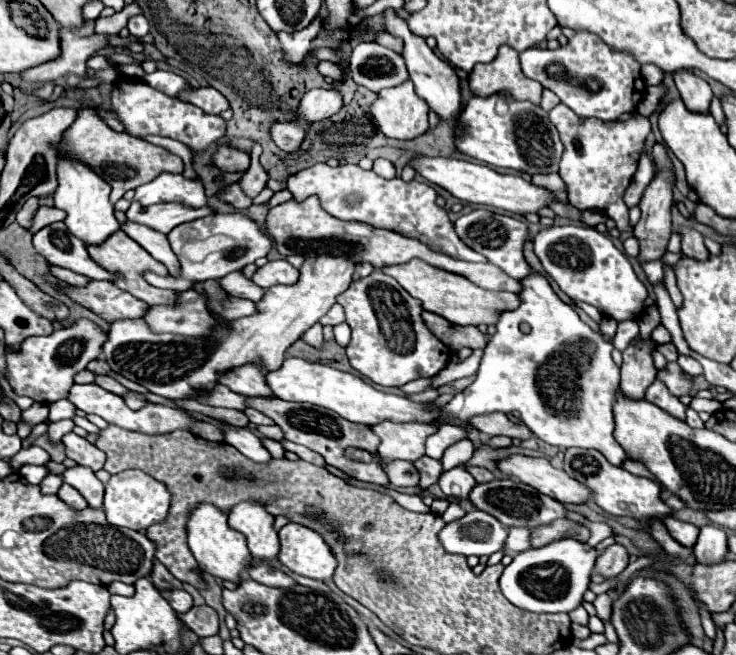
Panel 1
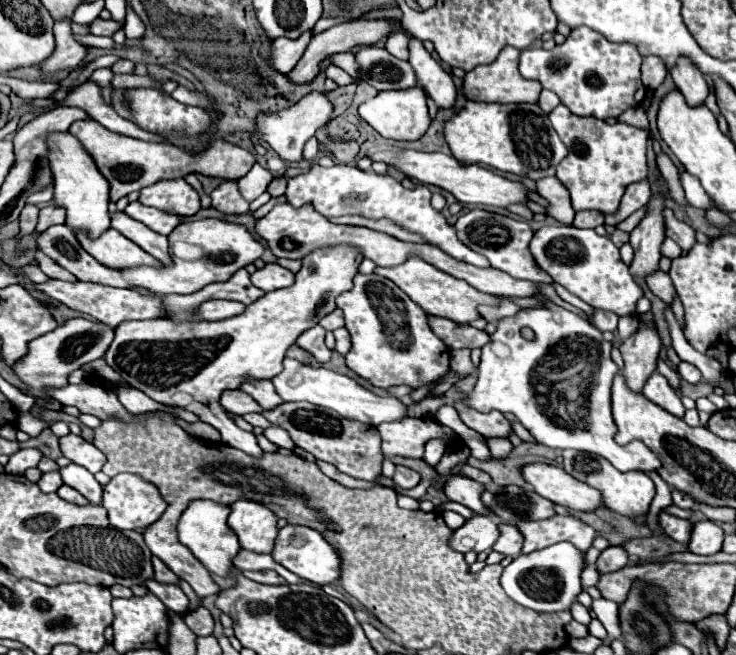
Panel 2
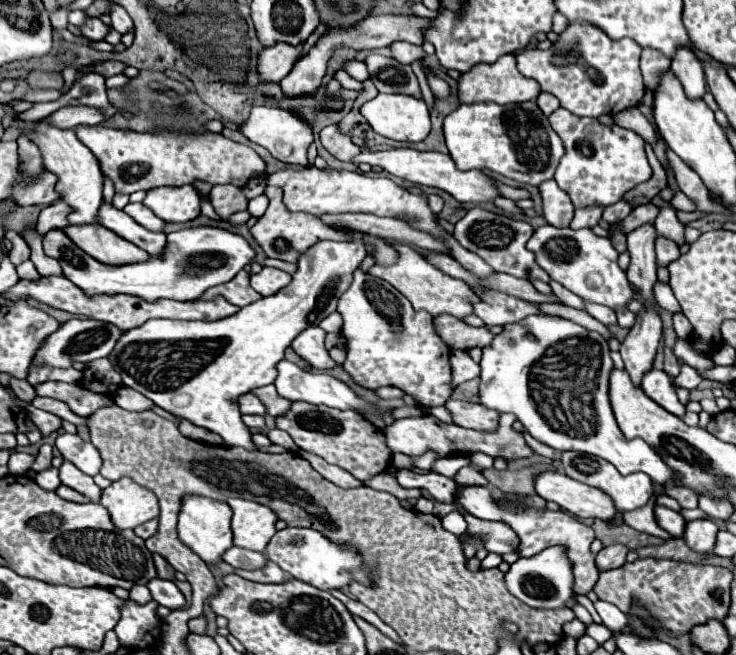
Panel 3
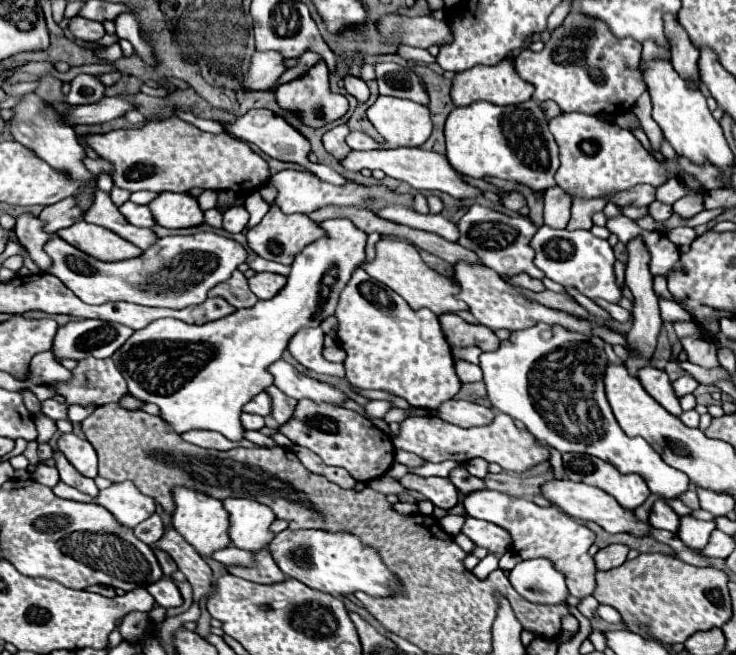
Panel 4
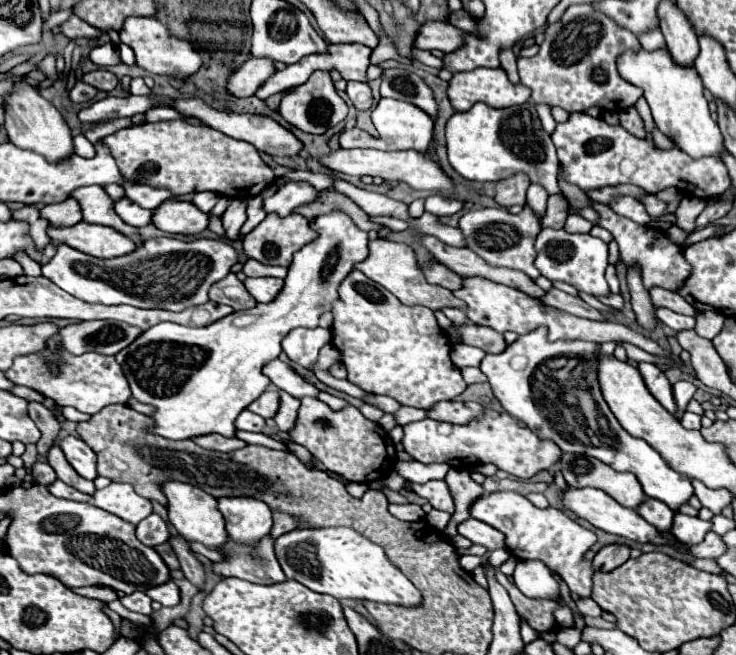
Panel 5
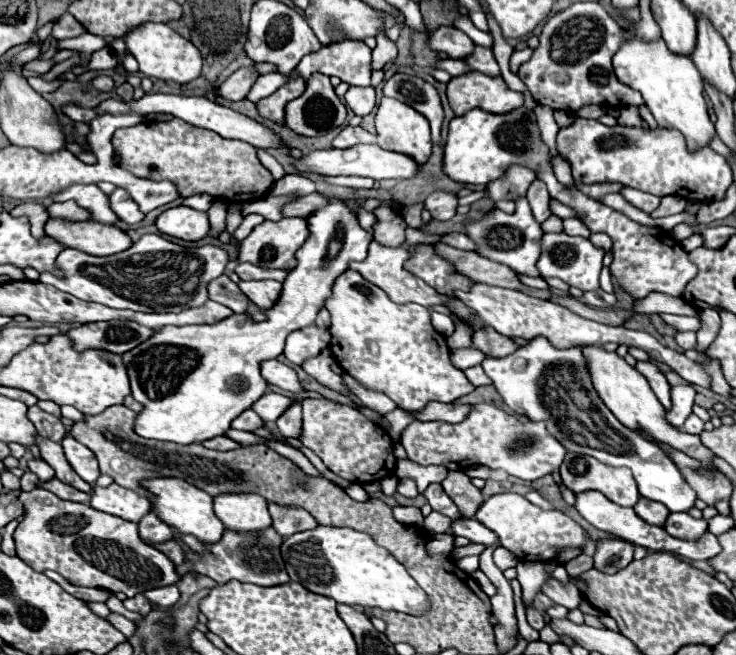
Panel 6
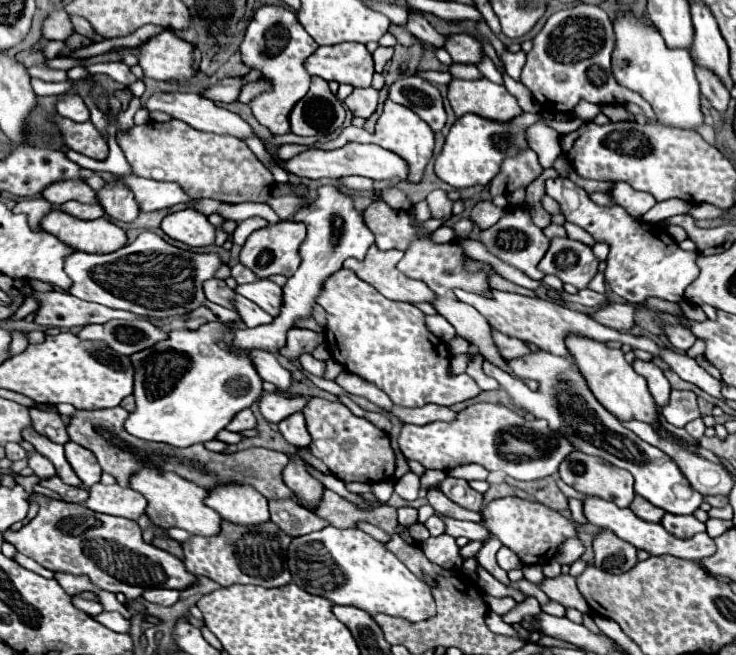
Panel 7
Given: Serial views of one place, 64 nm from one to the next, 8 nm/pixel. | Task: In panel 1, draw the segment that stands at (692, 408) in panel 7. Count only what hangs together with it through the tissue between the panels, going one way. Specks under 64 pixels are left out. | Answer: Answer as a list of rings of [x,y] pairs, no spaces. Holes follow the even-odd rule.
[[[680,354],[680,356],[678,356],[678,364],[680,364],[680,368],[682,368],[684,372],[688,372],[688,376],[692,376],[692,378],[696,378],[696,376],[702,374],[700,362],[698,362],[696,358],[692,358],[692,356]]]

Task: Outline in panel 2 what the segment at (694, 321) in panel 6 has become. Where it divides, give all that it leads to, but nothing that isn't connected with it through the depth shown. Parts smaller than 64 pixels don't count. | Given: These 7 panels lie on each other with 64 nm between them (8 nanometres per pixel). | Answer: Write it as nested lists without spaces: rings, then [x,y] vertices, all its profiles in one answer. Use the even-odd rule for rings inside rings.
[[[660,268],[650,272],[646,276],[646,284],[650,286],[650,290],[666,304],[672,304],[672,298],[674,298],[674,288],[672,288],[672,280],[668,276],[668,272],[662,272]]]

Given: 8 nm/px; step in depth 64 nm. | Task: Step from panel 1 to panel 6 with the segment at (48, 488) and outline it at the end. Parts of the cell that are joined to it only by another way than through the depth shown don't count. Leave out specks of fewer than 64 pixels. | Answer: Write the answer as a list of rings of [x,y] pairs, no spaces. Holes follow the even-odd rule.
[[[42,458],[30,460],[28,462],[28,468],[30,468],[30,472],[34,472],[40,478],[40,484],[44,484],[46,480],[52,480],[54,478],[54,470]]]

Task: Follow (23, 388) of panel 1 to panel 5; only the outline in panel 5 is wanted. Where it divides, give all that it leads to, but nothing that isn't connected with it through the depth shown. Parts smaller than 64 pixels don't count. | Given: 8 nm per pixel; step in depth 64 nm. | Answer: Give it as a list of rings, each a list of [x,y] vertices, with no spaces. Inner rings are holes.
[[[92,320],[92,322],[76,322],[60,328],[60,344],[70,354],[80,356],[86,352],[96,352],[104,356],[114,356],[122,348],[126,348],[136,336],[140,336],[140,328],[132,328],[124,322],[110,320]]]

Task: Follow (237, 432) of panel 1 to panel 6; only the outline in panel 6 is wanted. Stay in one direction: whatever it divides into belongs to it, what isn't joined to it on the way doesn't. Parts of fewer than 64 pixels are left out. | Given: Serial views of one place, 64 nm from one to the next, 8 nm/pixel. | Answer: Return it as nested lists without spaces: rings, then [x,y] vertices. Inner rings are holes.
[[[332,200],[328,208],[322,208],[320,212],[308,216],[308,228],[310,238],[296,252],[298,264],[288,272],[280,298],[272,308],[260,310],[262,314],[266,314],[266,320],[256,322],[248,312],[244,312],[232,314],[208,326],[164,326],[154,330],[148,340],[122,354],[122,362],[130,376],[132,396],[144,406],[144,410],[136,418],[136,434],[154,440],[170,440],[176,444],[204,442],[208,438],[226,434],[230,430],[230,422],[266,392],[268,382],[260,374],[262,360],[278,358],[284,340],[292,330],[314,326],[316,314],[332,296],[336,278],[348,270],[350,260],[364,260],[368,254],[368,244],[372,242],[372,236],[358,224],[358,218],[348,212],[348,206],[342,200]]]

